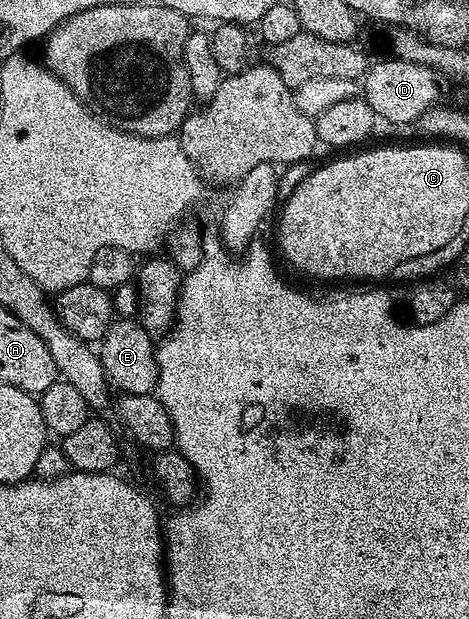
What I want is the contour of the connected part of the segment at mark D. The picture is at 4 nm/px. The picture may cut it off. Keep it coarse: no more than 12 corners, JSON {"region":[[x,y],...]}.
{"region":[[389,56],[360,90],[397,128],[436,106],[440,75]]}

